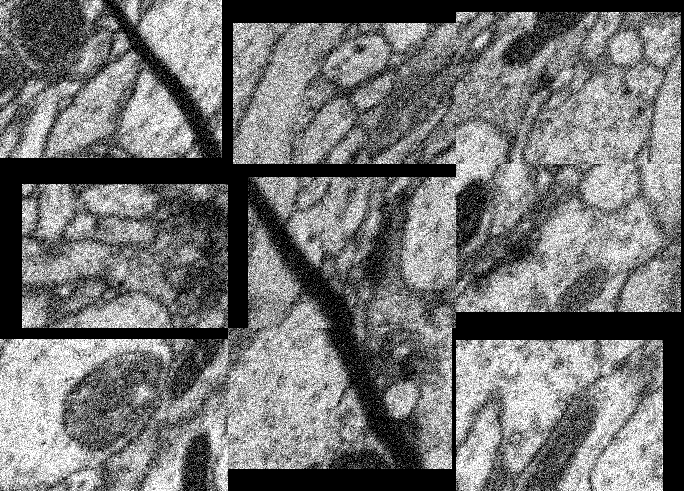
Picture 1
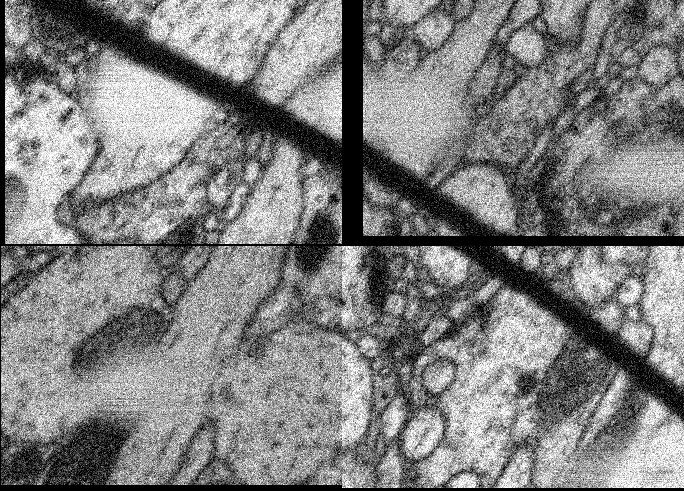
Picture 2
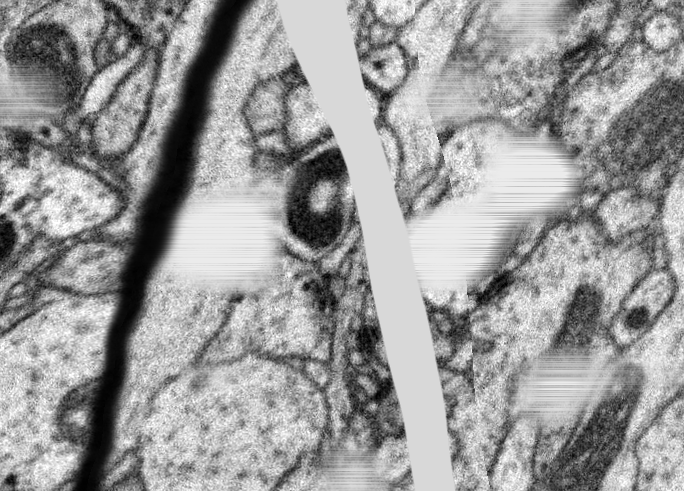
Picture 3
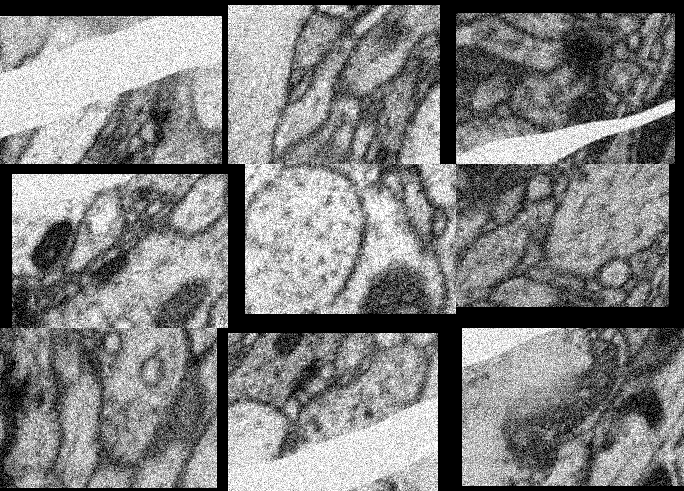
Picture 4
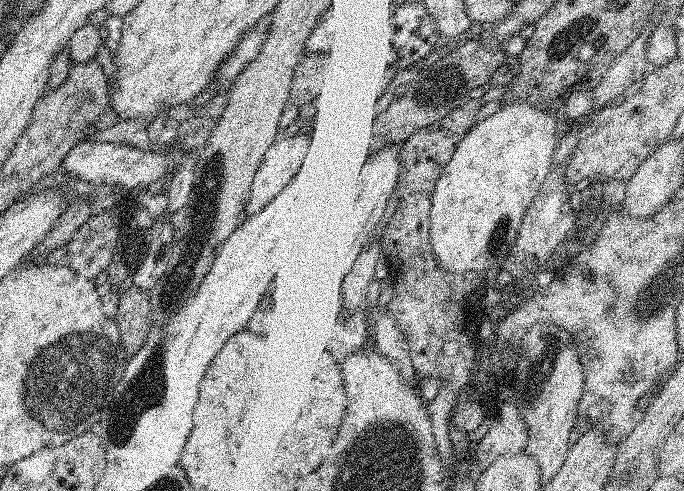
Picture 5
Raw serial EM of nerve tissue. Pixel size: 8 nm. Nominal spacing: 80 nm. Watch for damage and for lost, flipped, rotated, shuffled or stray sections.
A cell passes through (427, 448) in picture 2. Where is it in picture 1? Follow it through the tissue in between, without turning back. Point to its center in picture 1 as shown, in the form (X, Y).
(401, 400)

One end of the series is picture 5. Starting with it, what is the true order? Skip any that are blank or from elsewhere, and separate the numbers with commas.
5, 4, 1, 3, 2

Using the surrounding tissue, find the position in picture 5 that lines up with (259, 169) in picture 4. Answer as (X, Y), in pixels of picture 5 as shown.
(202, 340)

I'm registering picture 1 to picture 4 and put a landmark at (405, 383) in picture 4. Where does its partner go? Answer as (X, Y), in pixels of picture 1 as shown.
(640, 94)

